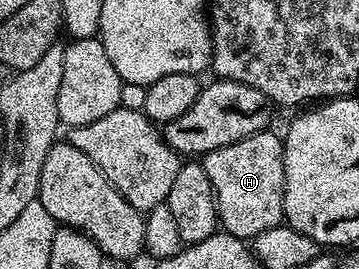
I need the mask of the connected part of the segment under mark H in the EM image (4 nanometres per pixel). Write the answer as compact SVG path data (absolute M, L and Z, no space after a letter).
M267 130L252 134L232 146L207 152L201 157L202 169L208 174L208 182L212 182L221 227L230 235L250 242L264 230L283 223L282 207L286 189L283 143L279 133L277 136L274 130Z

